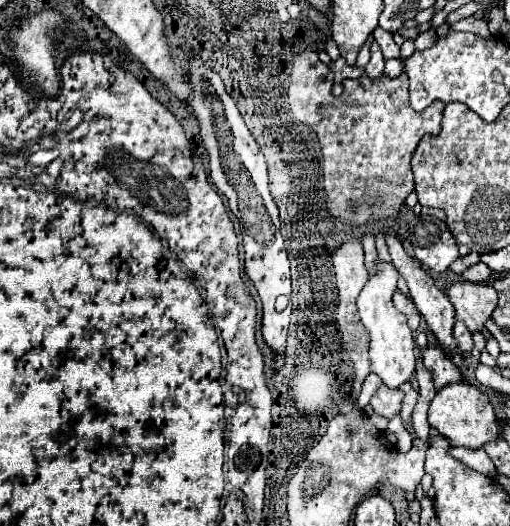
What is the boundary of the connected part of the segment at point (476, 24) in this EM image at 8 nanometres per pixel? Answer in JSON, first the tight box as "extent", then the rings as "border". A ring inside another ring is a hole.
{"extent":[450,16,491,38],"border":[[[473,16],[450,24],[450,28],[455,31],[471,32],[484,38],[491,37],[487,22],[483,19],[476,19]]]}

